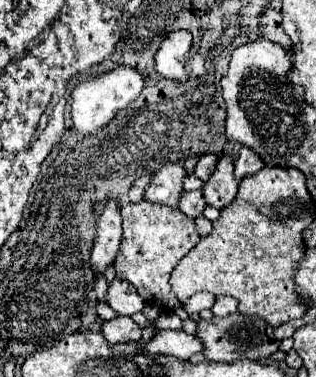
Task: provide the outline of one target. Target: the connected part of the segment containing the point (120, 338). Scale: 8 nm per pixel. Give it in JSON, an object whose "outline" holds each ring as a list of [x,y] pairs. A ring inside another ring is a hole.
{"outline":[[[117,315],[111,321],[103,321],[101,333],[111,345],[115,345],[115,343],[139,343],[141,341],[141,327],[131,317]]]}

